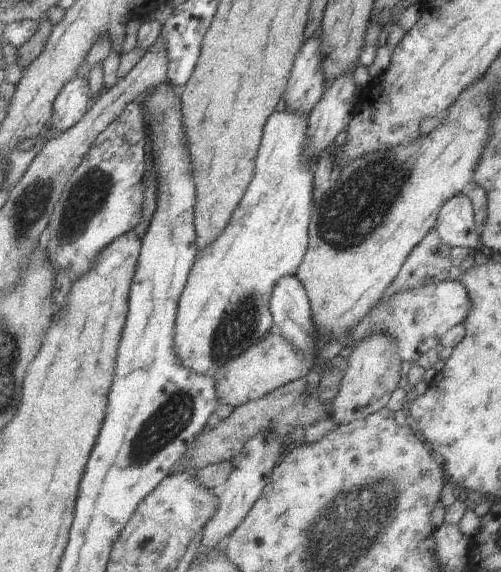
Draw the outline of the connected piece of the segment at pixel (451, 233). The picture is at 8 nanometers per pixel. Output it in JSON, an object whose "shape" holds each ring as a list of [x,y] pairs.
{"shape":[[[468,191],[455,195],[446,203],[436,228],[446,243],[454,247],[469,247],[477,253],[485,247],[475,205]]]}

